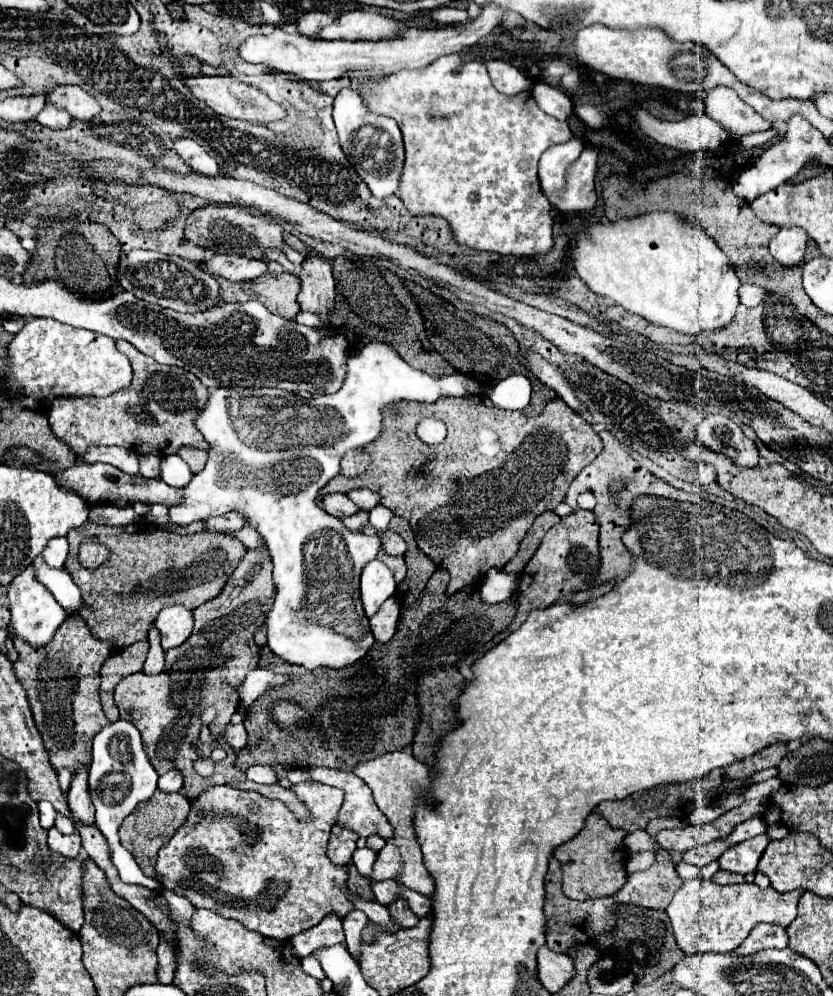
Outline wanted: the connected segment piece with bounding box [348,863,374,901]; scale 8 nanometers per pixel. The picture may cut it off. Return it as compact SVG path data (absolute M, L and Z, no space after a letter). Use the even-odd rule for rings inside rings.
M350 863L350 867L348 867L348 871L350 871L350 875L348 875L348 889L356 895L356 897L362 897L362 899L366 899L366 901L374 901L374 893L372 893L372 887L370 887L370 883L368 883L368 879L364 879L358 871L356 871L356 867Z

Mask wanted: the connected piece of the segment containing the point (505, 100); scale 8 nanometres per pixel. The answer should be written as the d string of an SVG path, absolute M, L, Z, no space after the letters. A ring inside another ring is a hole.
M444 55L424 69L400 69L376 81L358 79L354 87L374 115L392 117L402 131L406 163L400 181L400 199L412 215L446 219L456 243L478 251L544 255L552 249L552 215L550 203L540 191L538 159L548 147L572 137L568 123L546 115L526 91L514 97L502 95L494 89L484 63L466 63L460 55Z

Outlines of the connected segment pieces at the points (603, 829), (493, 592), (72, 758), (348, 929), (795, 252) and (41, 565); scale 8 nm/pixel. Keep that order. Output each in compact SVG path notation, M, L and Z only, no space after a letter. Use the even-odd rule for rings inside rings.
M590 813L584 821L584 827L574 835L572 841L566 841L564 845L554 849L554 857L562 863L562 883L564 883L564 895L584 901L594 897L610 897L614 895L620 885L626 881L626 857L628 851L622 845L626 831L612 829L600 815Z
M490 569L488 575L484 577L480 599L484 603L500 603L512 597L514 589L518 583L518 575L508 575L498 569Z
M68 617L62 627L56 631L54 639L40 647L32 649L30 645L16 641L18 661L12 663L16 675L38 675L36 679L20 681L34 715L34 723L42 735L44 747L50 753L54 771L68 769L76 775L78 769L88 767L92 739L106 727L108 719L104 717L100 705L100 667L114 653L112 647L104 641L92 637L86 623L78 617Z
M352 911L344 917L342 925L346 933L346 947L352 953L352 957L356 959L356 953L360 949L360 935L362 935L362 929L368 925L368 917L362 911Z
M800 227L780 229L778 235L770 241L770 253L784 267L798 265L804 257L806 239L808 239L808 235Z
M40 555L32 561L32 567L36 571L36 579L54 595L54 599L64 609L68 607L76 609L80 605L80 589L72 583L72 577L68 575L66 569L48 567Z

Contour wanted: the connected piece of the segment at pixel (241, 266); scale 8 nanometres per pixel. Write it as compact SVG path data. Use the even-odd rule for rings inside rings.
M214 255L212 259L202 261L202 269L216 277L224 277L230 281L244 281L264 275L266 261L254 261L240 255Z

